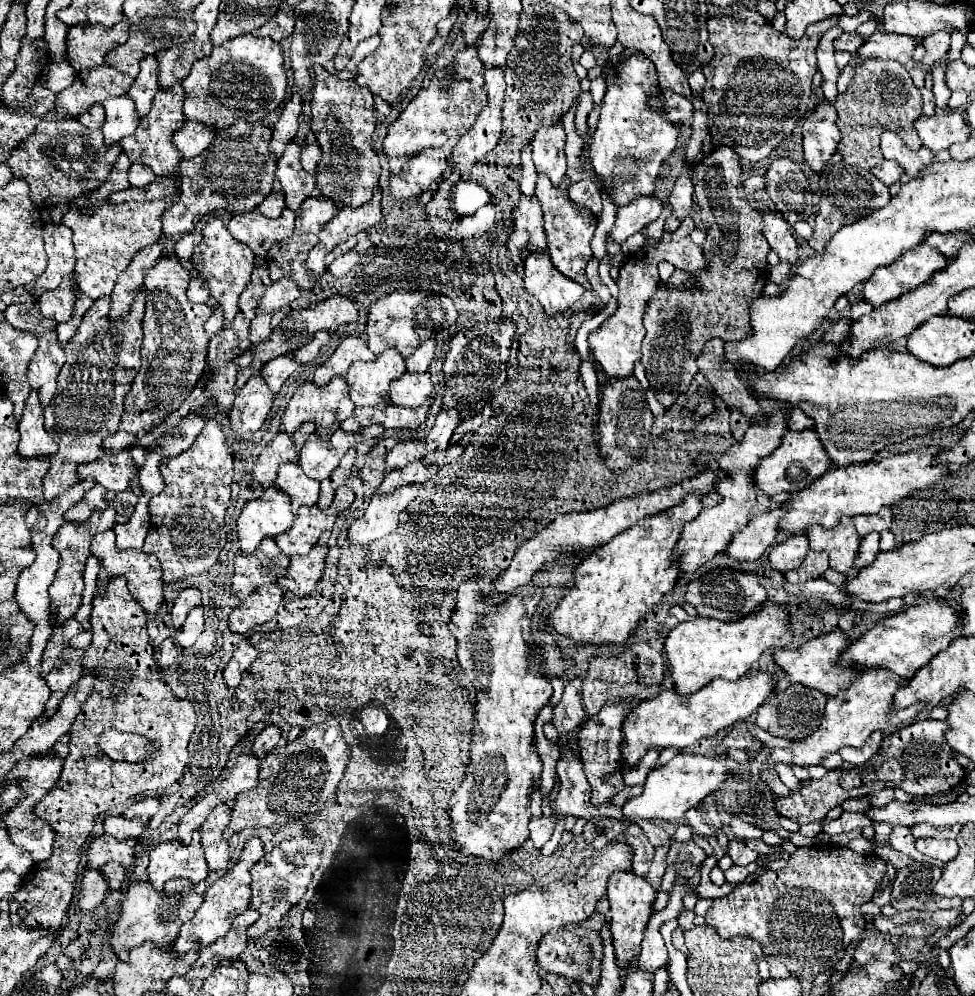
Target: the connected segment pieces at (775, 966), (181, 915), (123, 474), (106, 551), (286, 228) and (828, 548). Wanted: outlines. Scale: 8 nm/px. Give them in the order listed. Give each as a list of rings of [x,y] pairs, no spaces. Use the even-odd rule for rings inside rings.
[[[766,957],[766,961],[768,961],[768,965],[770,965],[770,975],[772,975],[774,979],[782,979],[782,977],[788,977],[788,975],[790,975],[790,971],[788,971],[776,957]]]
[[[178,877],[174,881],[168,881],[166,887],[160,891],[156,891],[154,887],[150,887],[148,881],[128,881],[128,891],[122,899],[122,917],[120,921],[114,925],[114,933],[110,939],[110,945],[114,949],[114,953],[126,961],[130,951],[138,945],[142,945],[144,941],[154,941],[160,947],[170,947],[174,943],[174,939],[178,937],[178,929],[182,923],[186,923],[188,919],[192,919],[194,911],[202,905],[204,897],[198,895],[198,891],[194,889],[192,881],[186,881],[184,877]]]
[[[122,451],[116,455],[104,455],[90,465],[78,467],[78,477],[92,479],[106,489],[106,499],[114,499],[118,491],[128,489],[130,481],[138,475],[138,469],[130,457],[130,451]]]
[[[104,531],[98,533],[92,541],[90,551],[102,561],[102,569],[98,573],[98,585],[104,587],[106,581],[114,575],[124,575],[128,579],[128,587],[130,593],[134,595],[134,599],[144,607],[144,611],[158,611],[162,601],[164,601],[164,593],[162,593],[162,569],[158,565],[158,559],[154,555],[146,555],[138,549],[118,549],[114,545],[114,531]]]
[[[288,207],[282,211],[280,217],[264,217],[258,209],[254,213],[236,213],[232,215],[228,223],[228,231],[232,233],[234,239],[246,243],[256,257],[264,259],[272,243],[282,241],[292,235],[294,227],[294,211]]]
[[[844,515],[834,529],[822,529],[820,525],[812,525],[806,529],[806,537],[810,541],[810,549],[828,553],[830,567],[834,571],[848,573],[852,569],[860,537],[850,517]]]

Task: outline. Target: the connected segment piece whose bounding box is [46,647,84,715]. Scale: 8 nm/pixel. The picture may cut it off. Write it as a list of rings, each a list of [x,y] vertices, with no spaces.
[[[68,647],[62,651],[60,659],[56,661],[54,669],[46,675],[46,683],[52,691],[50,699],[46,701],[46,715],[54,715],[58,709],[60,699],[66,695],[68,687],[82,677],[82,651]]]

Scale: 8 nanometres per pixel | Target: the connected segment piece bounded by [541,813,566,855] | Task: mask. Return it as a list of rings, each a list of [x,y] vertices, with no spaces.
[[[556,813],[556,815],[558,815],[558,823],[556,825],[554,833],[552,834],[552,837],[541,849],[541,853],[543,855],[551,855],[556,851],[559,845],[559,841],[561,839],[562,833],[564,831],[564,823],[565,823],[564,820],[566,816],[562,813]]]

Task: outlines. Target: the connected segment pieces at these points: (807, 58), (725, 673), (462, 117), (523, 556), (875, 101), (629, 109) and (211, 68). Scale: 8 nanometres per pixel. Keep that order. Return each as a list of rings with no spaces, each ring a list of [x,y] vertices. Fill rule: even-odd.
[[[746,5],[738,7],[734,15],[710,17],[708,33],[710,33],[710,43],[714,45],[714,57],[702,69],[706,75],[702,99],[708,105],[708,125],[710,125],[708,131],[712,137],[712,145],[730,145],[740,155],[742,161],[758,163],[766,159],[780,141],[792,135],[796,121],[806,115],[808,99],[812,95],[812,77],[816,73],[818,41],[824,35],[824,31],[828,31],[838,23],[838,19],[840,15],[808,25],[806,33],[798,41],[794,41],[786,33],[776,31],[766,21],[764,15]]]
[[[766,601],[758,613],[742,617],[742,621],[714,621],[710,617],[694,617],[668,631],[664,641],[670,677],[678,693],[694,693],[708,685],[714,677],[736,681],[754,669],[766,649],[786,647],[792,643],[792,625],[788,605]]]
[[[468,47],[456,55],[454,67],[448,67],[446,71],[438,71],[428,89],[420,89],[420,93],[408,103],[408,107],[398,115],[394,123],[388,127],[388,135],[384,139],[384,153],[388,157],[390,167],[400,161],[402,165],[422,149],[440,149],[448,139],[460,139],[466,135],[472,125],[478,119],[478,113],[486,105],[486,93],[482,89],[484,85],[484,67],[478,59],[476,47]],[[452,75],[450,89],[442,85],[442,77]]]
[[[708,469],[704,473],[698,473],[692,479],[684,479],[682,483],[676,483],[672,487],[664,487],[664,489],[660,489],[656,493],[650,493],[650,495],[618,499],[618,501],[612,501],[608,507],[602,507],[602,509],[596,509],[596,511],[588,511],[588,513],[566,513],[566,515],[560,515],[546,529],[542,529],[540,533],[536,533],[532,539],[528,539],[524,545],[518,547],[516,555],[512,557],[510,567],[498,577],[496,591],[498,593],[512,593],[516,587],[526,585],[536,571],[550,567],[550,563],[556,559],[558,551],[566,551],[566,553],[568,551],[574,551],[574,553],[592,551],[594,547],[608,543],[614,535],[618,535],[620,531],[628,529],[630,525],[634,525],[642,517],[666,511],[666,509],[682,503],[682,497],[688,495],[690,491],[708,493],[718,483],[718,477],[720,477],[720,471],[714,473],[714,471]]]
[[[864,61],[856,69],[846,93],[836,95],[834,107],[838,111],[836,123],[842,133],[838,153],[848,165],[872,171],[874,165],[878,165],[878,159],[882,159],[880,135],[884,131],[898,133],[914,151],[922,145],[914,131],[914,121],[922,115],[922,95],[914,87],[906,67],[898,61]]]
[[[629,57],[614,65],[612,71],[604,69],[604,77],[606,77],[606,95],[604,95],[602,109],[600,109],[600,121],[598,121],[596,133],[592,137],[592,143],[588,145],[586,163],[582,167],[592,169],[596,175],[600,175],[604,179],[606,187],[612,189],[612,201],[616,205],[628,205],[632,199],[636,199],[640,195],[654,193],[654,181],[658,177],[660,165],[674,151],[680,127],[672,121],[666,121],[664,109],[650,105],[650,101],[654,97],[662,97],[662,91],[656,81],[654,63],[648,57]]]
[[[240,35],[234,37],[220,47],[212,49],[210,57],[204,57],[202,61],[196,61],[190,75],[182,81],[184,87],[184,117],[196,119],[206,123],[208,127],[226,129],[234,123],[234,119],[246,119],[250,123],[256,123],[264,119],[272,109],[276,109],[284,95],[286,95],[286,71],[284,71],[284,57],[280,43],[274,43],[270,37],[254,37],[254,35]]]

